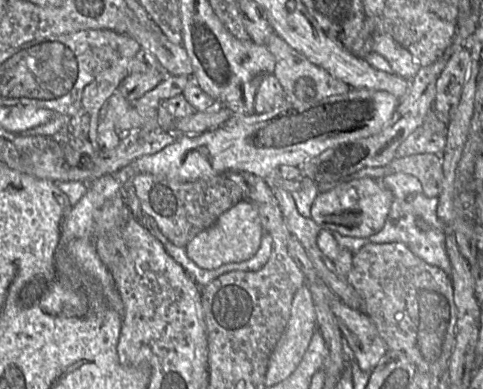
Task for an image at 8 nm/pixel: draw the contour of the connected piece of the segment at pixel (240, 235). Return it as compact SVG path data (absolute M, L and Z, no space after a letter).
M241 200L222 213L208 228L198 233L185 245L187 256L200 268L212 270L222 265L242 262L251 258L259 249L264 232L256 205Z

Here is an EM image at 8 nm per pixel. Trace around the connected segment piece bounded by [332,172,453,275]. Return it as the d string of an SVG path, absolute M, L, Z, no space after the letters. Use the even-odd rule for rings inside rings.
M397 172L383 177L382 183L394 194L394 200L384 228L367 238L343 236L337 232L332 232L340 247L354 254L369 243L402 243L424 262L440 268L448 275L452 275L453 267L446 250L446 226L437 216L438 199L426 197L423 194L419 179L410 174ZM419 220L427 222L430 226L429 229L420 230L417 227Z

